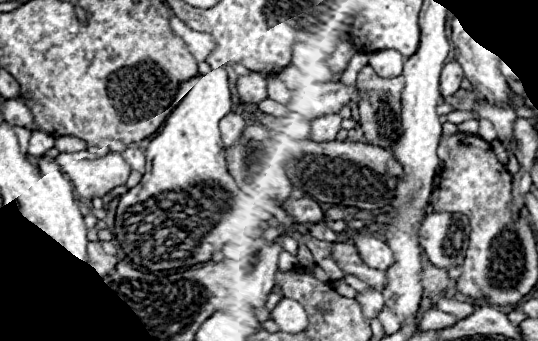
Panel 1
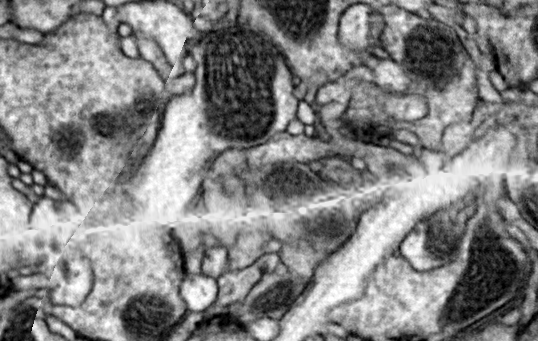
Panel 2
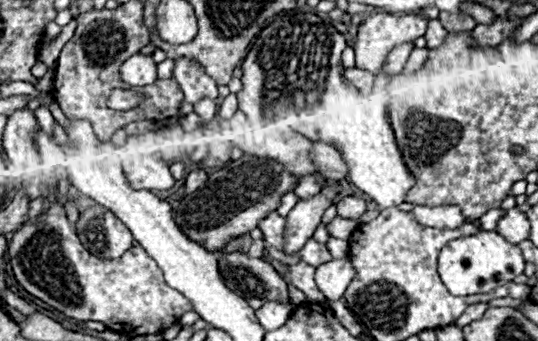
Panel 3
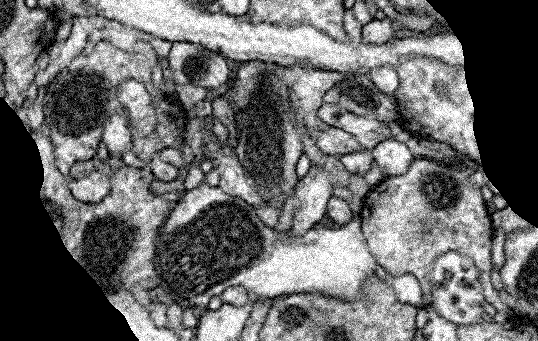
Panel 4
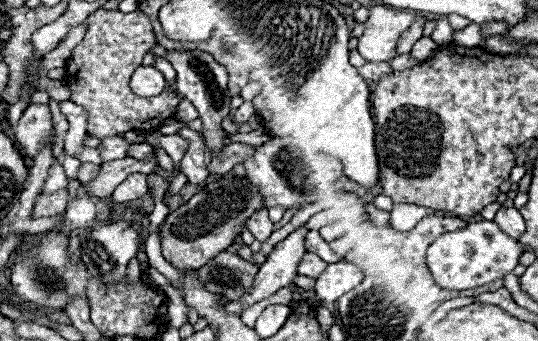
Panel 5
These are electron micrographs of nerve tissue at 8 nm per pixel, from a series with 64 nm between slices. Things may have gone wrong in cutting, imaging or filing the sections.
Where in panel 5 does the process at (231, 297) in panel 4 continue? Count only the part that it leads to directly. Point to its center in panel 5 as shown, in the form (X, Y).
(370, 71)

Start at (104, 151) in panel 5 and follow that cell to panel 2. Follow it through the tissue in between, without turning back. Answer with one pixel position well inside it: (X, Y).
(457, 137)

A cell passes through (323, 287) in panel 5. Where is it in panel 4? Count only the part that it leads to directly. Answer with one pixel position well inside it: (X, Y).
(393, 156)

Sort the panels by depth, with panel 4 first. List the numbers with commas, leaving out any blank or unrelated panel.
4, 2, 3, 1, 5

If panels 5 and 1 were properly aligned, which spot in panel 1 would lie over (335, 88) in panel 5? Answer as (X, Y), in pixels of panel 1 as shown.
(170, 170)

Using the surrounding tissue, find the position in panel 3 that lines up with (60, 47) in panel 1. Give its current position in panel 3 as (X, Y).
(511, 114)

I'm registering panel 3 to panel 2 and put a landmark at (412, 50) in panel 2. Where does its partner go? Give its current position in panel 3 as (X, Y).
(121, 42)

